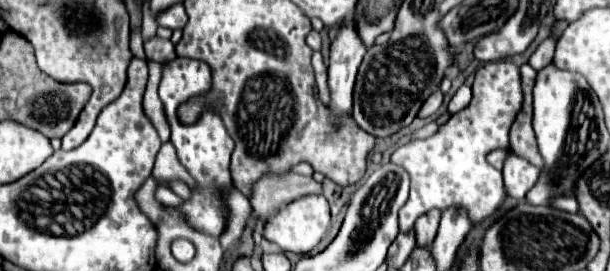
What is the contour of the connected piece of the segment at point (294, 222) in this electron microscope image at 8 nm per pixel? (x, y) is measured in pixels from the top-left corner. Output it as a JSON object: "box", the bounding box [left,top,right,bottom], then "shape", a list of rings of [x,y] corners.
{"box":[263,194,331,254],"shape":[[[309,194],[309,196],[303,196],[303,198],[289,202],[285,208],[281,208],[273,216],[269,216],[265,222],[263,236],[269,242],[277,244],[283,252],[309,254],[321,242],[321,238],[327,234],[329,222],[331,222],[331,216],[329,216],[329,204],[327,204],[325,196]]]}

